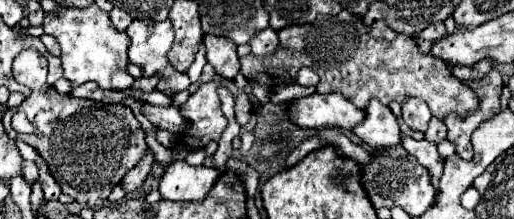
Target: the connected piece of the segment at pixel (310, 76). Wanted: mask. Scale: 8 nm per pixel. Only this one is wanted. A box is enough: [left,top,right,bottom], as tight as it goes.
[297,68,319,86]

